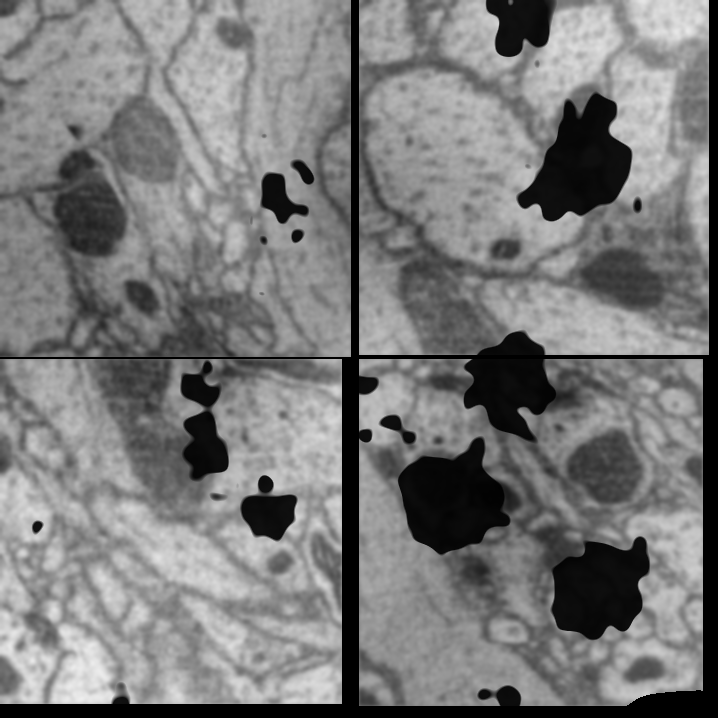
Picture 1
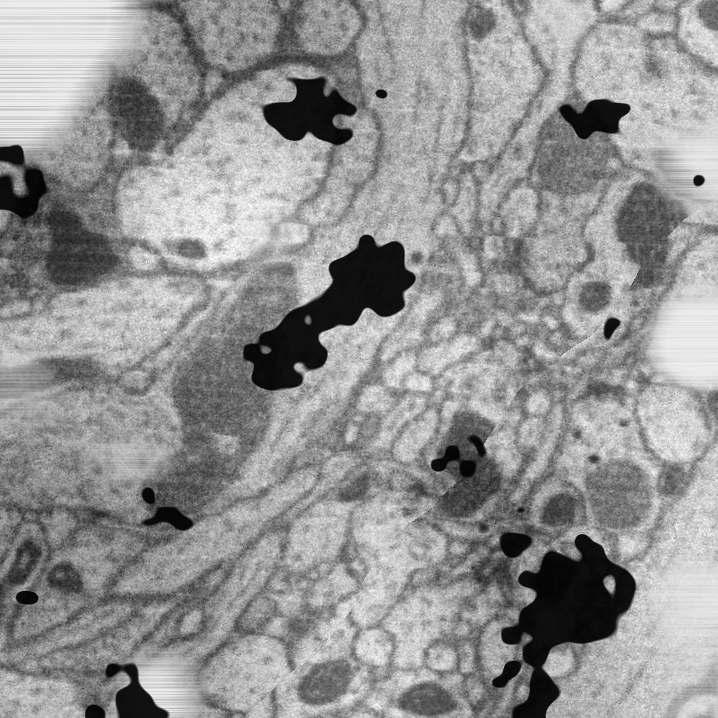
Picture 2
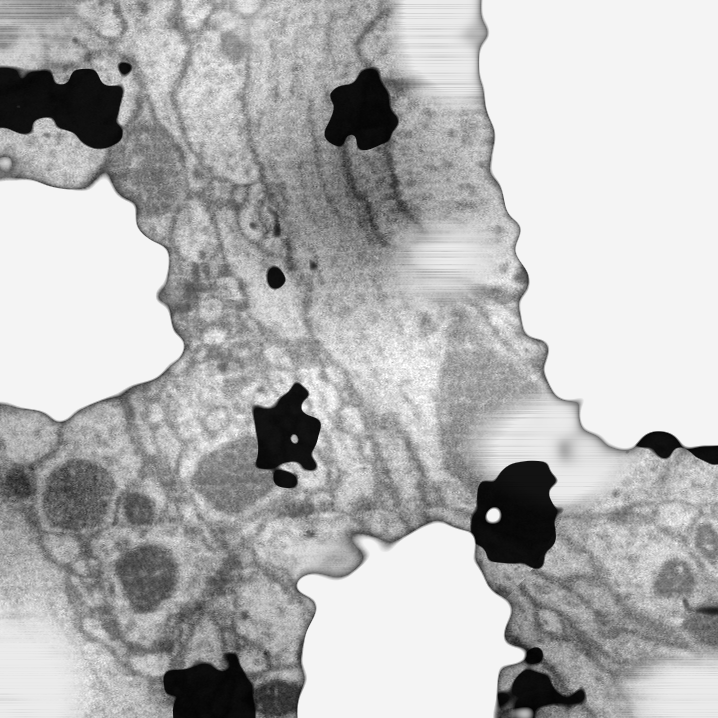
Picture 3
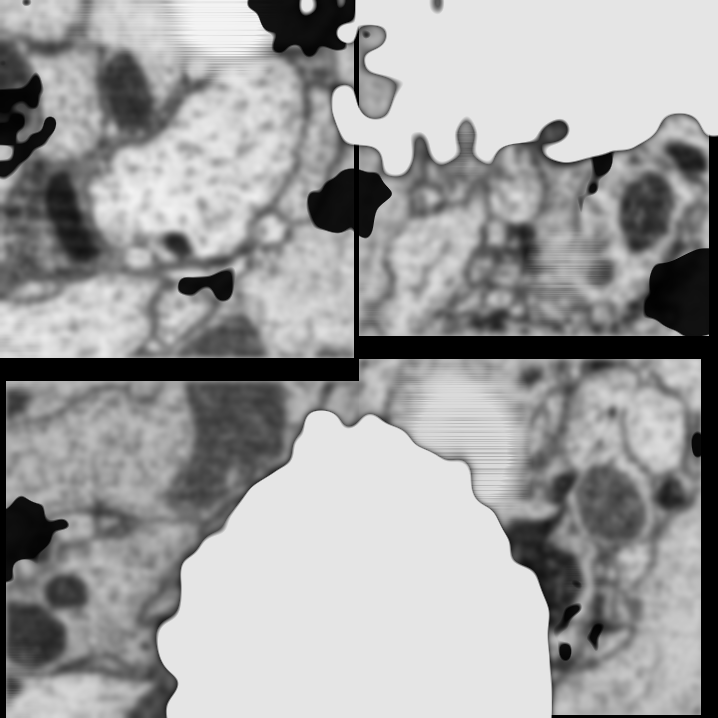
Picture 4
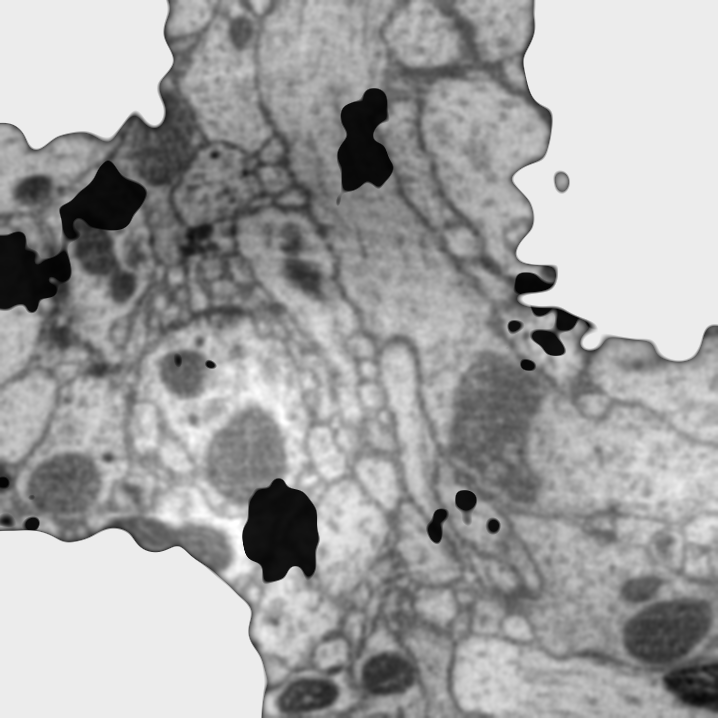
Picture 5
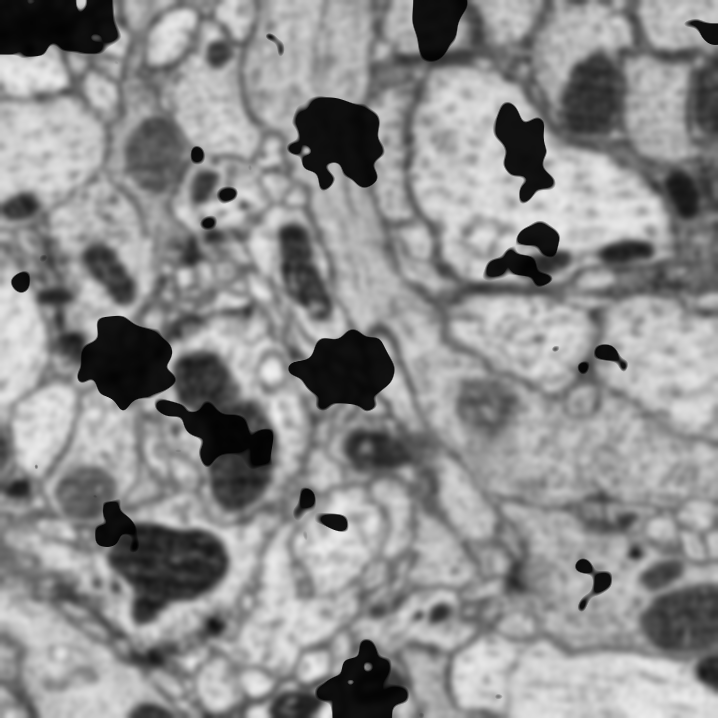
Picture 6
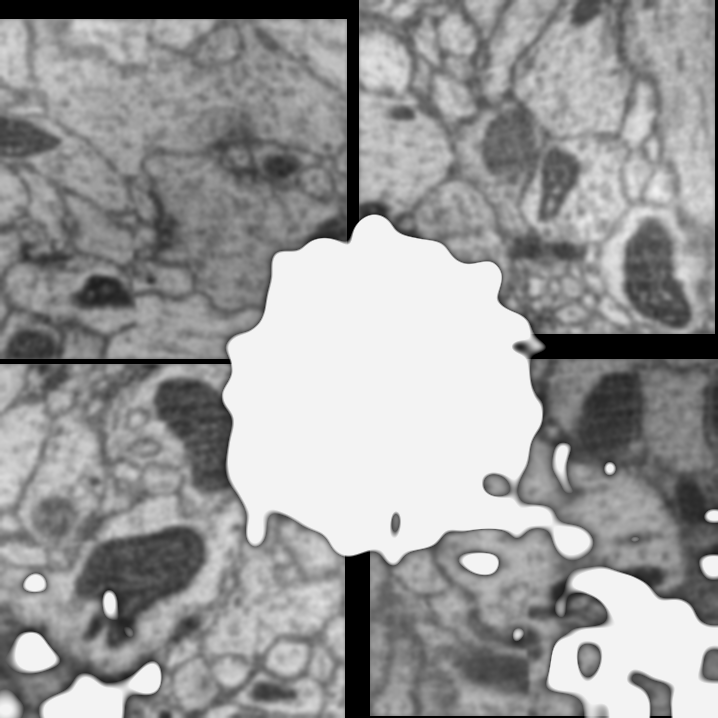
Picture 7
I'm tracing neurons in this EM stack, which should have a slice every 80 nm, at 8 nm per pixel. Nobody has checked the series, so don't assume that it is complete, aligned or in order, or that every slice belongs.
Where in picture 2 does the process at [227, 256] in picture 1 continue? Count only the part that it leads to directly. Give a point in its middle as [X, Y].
[463, 209]

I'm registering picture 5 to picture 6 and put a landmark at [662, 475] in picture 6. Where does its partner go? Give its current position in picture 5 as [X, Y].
[679, 485]

